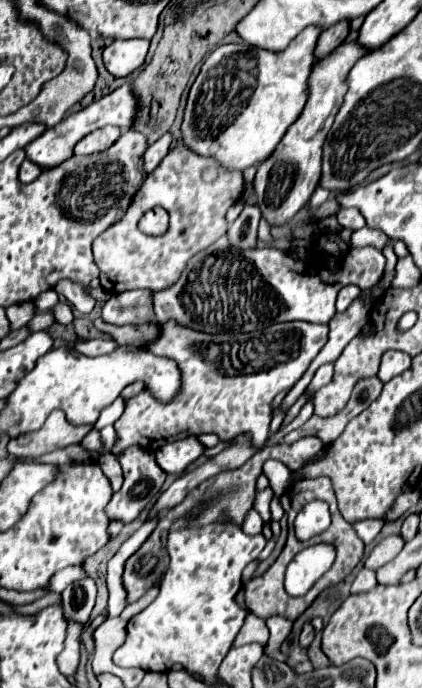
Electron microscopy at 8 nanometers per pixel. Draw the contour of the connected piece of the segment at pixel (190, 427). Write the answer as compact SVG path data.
M174 322L160 324L160 336L148 344L148 350L166 356L178 362L182 372L182 392L168 404L162 404L150 396L150 392L140 392L126 400L126 410L120 420L114 424L118 432L118 440L114 444L114 456L118 456L128 446L136 444L146 450L156 450L156 440L178 440L190 434L218 434L220 440L232 440L238 432L250 432L252 444L262 448L270 436L268 432L268 410L270 402L276 394L290 390L308 370L312 360L318 356L320 348L324 348L328 340L328 326L312 324L312 322L282 322L272 324L264 330L256 330L252 334L222 334L212 336L204 332L196 332Z

